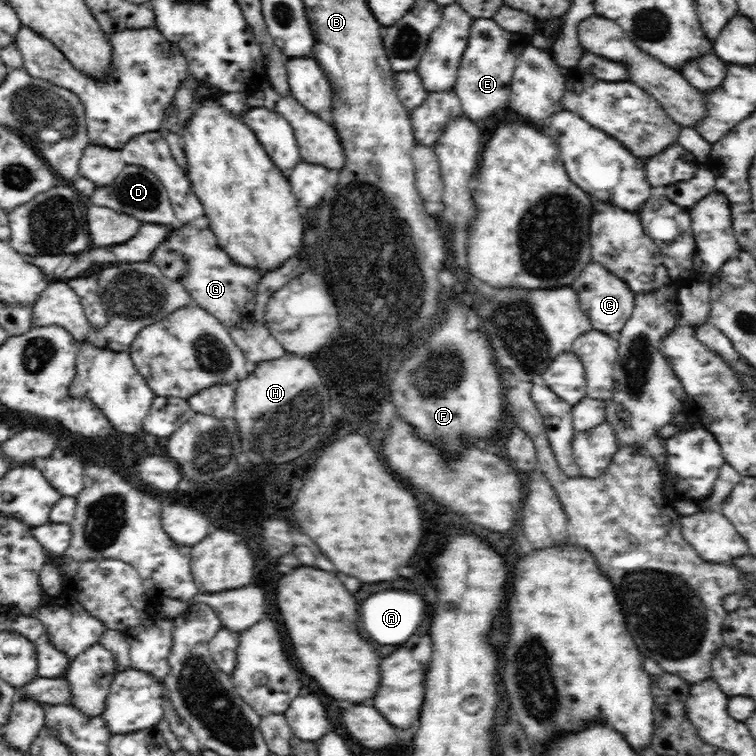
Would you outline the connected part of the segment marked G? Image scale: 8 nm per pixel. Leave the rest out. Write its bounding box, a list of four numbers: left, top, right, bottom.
[150,224,262,328]

